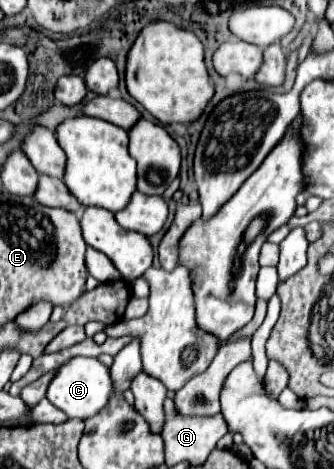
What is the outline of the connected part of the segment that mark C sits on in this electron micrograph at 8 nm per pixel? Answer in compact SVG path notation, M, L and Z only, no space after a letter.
M72 357L68 359L52 377L52 383L48 385L46 391L46 399L58 407L60 411L64 411L70 419L88 419L92 415L96 415L110 399L112 395L112 379L110 379L110 369L106 365L102 365L98 359L94 357Z

